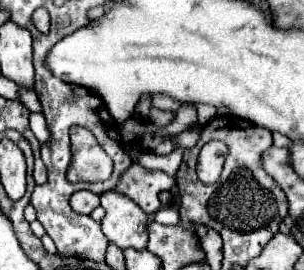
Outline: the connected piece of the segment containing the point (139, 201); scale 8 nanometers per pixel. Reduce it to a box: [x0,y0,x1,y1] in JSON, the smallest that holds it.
[114,163,176,213]

